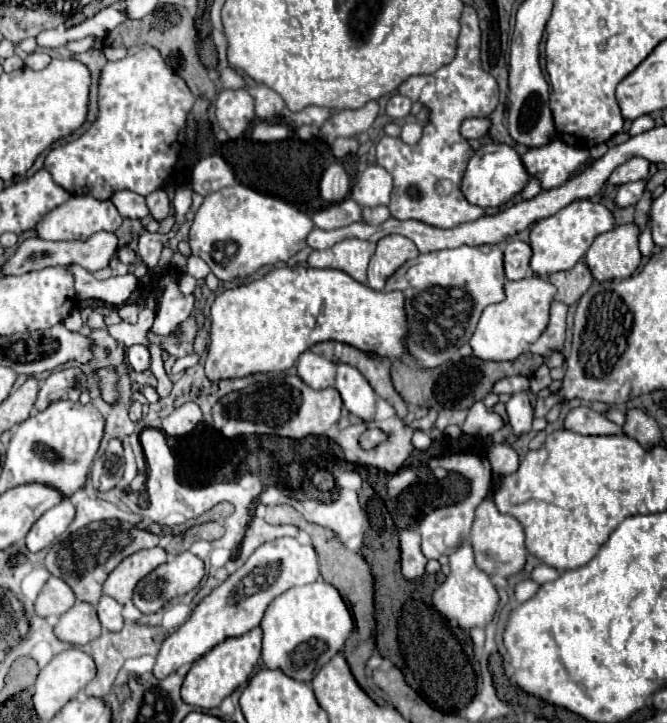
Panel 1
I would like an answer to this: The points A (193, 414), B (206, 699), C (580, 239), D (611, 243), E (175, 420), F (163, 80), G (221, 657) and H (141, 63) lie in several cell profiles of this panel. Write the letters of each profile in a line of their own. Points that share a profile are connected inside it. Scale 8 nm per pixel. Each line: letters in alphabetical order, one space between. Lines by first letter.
A E
B G
C
D
F H

